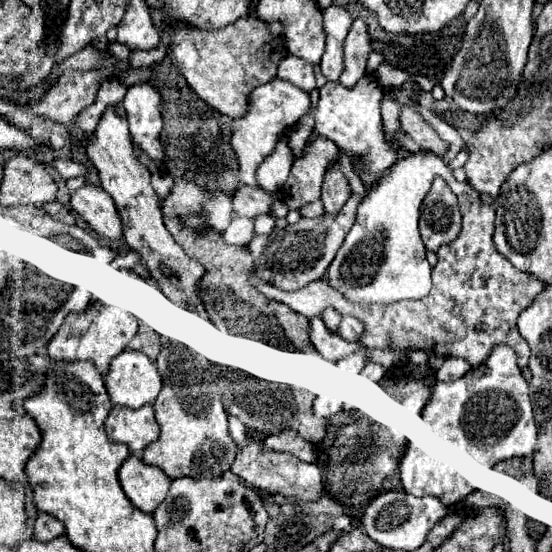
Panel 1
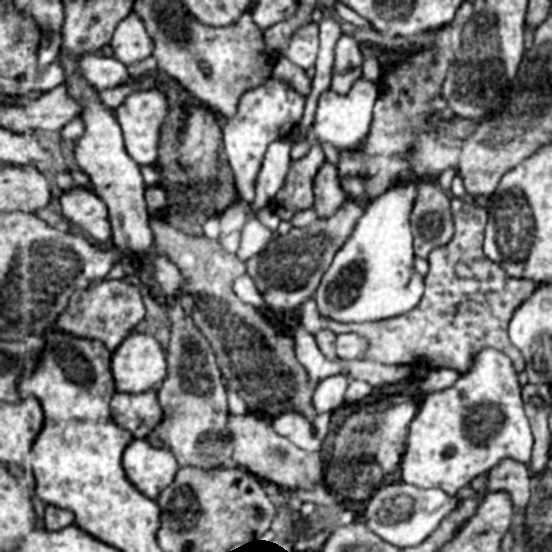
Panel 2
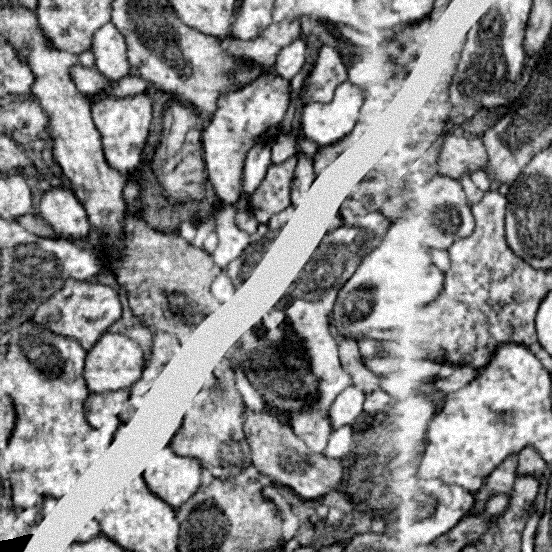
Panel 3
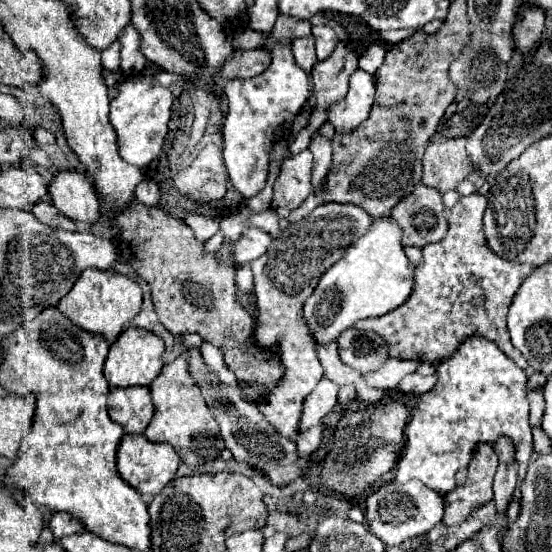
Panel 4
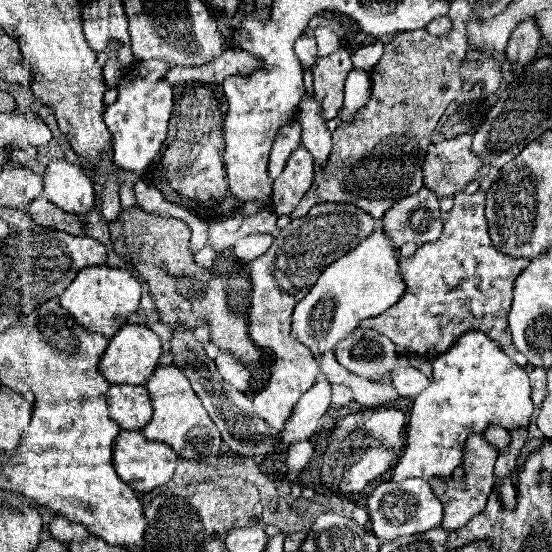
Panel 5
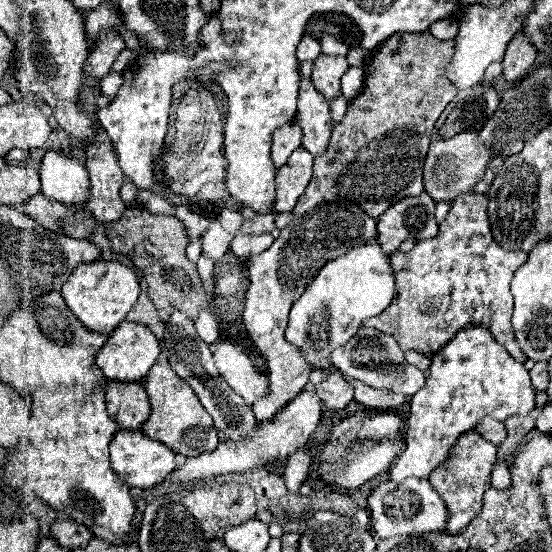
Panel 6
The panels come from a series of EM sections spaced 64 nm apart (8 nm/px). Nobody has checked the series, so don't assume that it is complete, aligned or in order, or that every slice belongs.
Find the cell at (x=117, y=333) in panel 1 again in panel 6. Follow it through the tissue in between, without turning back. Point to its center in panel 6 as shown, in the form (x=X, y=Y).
(x=100, y=293)

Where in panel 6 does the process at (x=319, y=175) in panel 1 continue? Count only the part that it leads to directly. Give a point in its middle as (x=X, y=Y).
(x=291, y=181)

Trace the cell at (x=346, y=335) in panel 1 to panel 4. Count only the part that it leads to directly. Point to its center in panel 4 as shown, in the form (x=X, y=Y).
(x=365, y=351)

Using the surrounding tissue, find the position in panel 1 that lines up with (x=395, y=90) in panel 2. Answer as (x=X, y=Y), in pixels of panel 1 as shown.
(x=401, y=80)

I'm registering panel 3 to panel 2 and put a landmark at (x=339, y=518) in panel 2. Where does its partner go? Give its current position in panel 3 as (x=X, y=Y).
(x=364, y=528)

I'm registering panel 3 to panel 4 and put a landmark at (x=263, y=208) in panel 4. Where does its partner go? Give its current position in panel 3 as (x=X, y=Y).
(x=241, y=212)

